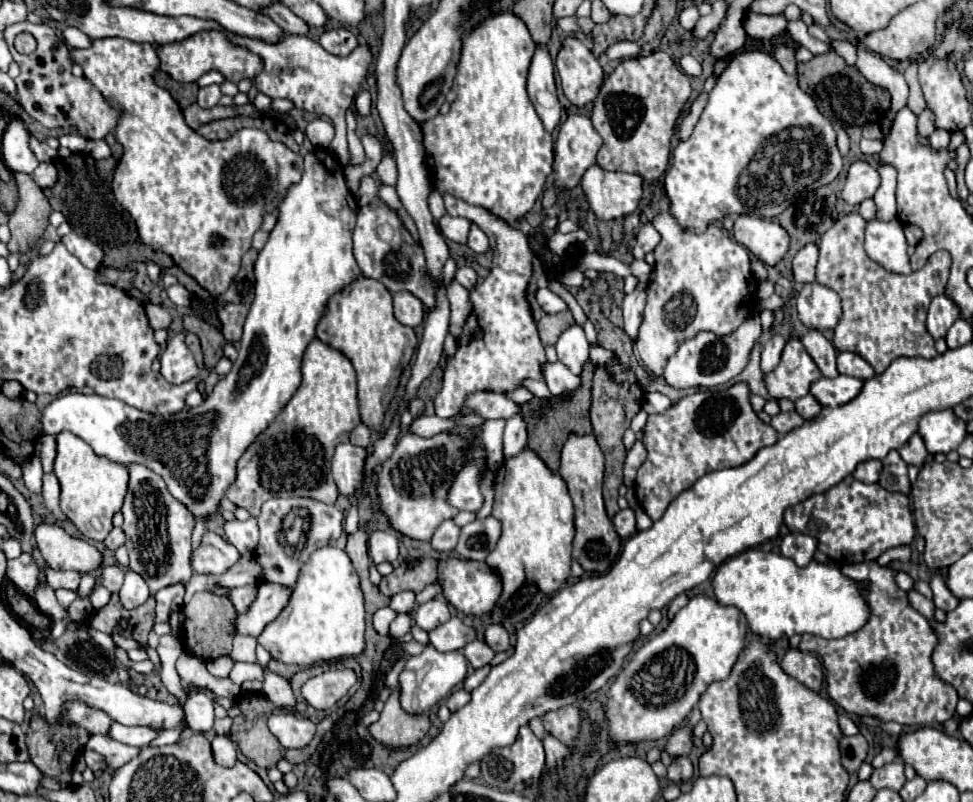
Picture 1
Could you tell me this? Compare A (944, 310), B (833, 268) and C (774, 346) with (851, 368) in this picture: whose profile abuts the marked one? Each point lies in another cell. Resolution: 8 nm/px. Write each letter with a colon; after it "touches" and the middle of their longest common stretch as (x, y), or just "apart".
A: apart
B: touches (854, 353)
C: apart

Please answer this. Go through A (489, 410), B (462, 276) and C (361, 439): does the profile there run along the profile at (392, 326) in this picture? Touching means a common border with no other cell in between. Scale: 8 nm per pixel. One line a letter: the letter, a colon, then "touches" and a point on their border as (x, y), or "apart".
A: apart
B: apart
C: touches (366, 426)

